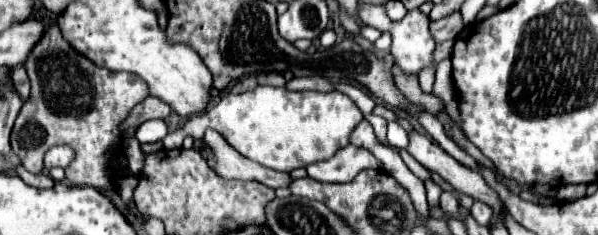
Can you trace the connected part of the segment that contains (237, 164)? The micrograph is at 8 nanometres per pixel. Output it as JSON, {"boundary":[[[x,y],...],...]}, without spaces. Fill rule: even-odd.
{"boundary":[[[207,130],[205,136],[205,146],[213,152],[215,158],[215,172],[227,180],[257,180],[269,188],[289,188],[291,184],[291,176],[265,168],[261,164],[255,164],[251,160],[247,160],[243,154],[239,154],[231,144],[227,144],[227,140],[215,132],[215,130]]]}

